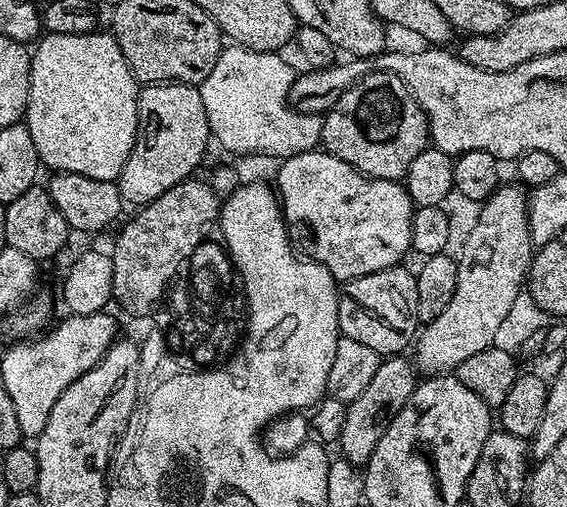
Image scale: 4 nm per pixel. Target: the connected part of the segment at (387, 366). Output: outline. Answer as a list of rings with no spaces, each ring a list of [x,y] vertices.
[[[403,354],[386,357],[377,366],[377,374],[373,374],[369,386],[365,386],[365,390],[361,390],[361,394],[357,394],[357,398],[347,405],[345,426],[341,426],[337,441],[337,448],[343,451],[340,452],[342,459],[356,466],[366,466],[395,413],[401,410],[401,406],[405,406],[405,402],[409,402],[417,383],[417,369],[405,357]]]

